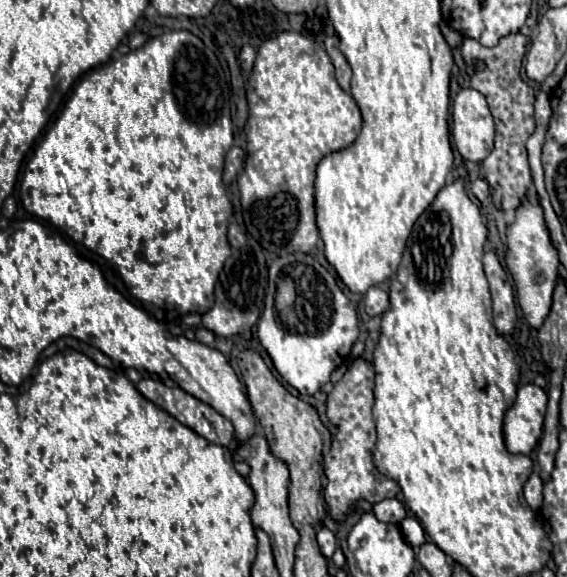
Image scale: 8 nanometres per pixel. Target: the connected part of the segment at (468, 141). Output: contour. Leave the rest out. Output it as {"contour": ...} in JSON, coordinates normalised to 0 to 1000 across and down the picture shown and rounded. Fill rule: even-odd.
{"contour":[[[813,154],[799,175],[799,244],[824,279],[852,279],[869,258],[873,217],[855,168],[838,154]]]}

